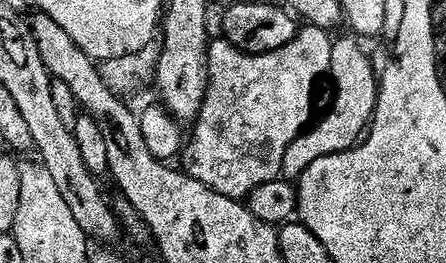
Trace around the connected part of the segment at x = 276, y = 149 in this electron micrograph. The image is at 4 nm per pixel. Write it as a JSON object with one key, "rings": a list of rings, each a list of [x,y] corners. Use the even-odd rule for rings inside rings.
{"rings":[[[303,26],[300,27],[299,33],[293,38],[293,42],[289,42],[289,46],[281,46],[281,50],[273,50],[256,56],[237,50],[227,40],[212,39],[207,45],[207,89],[205,90],[205,98],[198,118],[193,121],[192,128],[195,129],[189,132],[189,139],[181,152],[181,161],[183,160],[183,164],[181,164],[182,171],[193,177],[197,182],[201,182],[201,186],[209,186],[209,190],[213,190],[230,200],[240,202],[246,201],[247,196],[253,194],[253,190],[257,190],[257,186],[265,186],[265,182],[280,179],[283,163],[285,162],[285,150],[289,150],[291,143],[312,123],[311,95],[315,92],[315,83],[322,76],[324,79],[331,70],[331,46],[333,40],[332,37],[327,36],[330,36],[328,29]]]}

